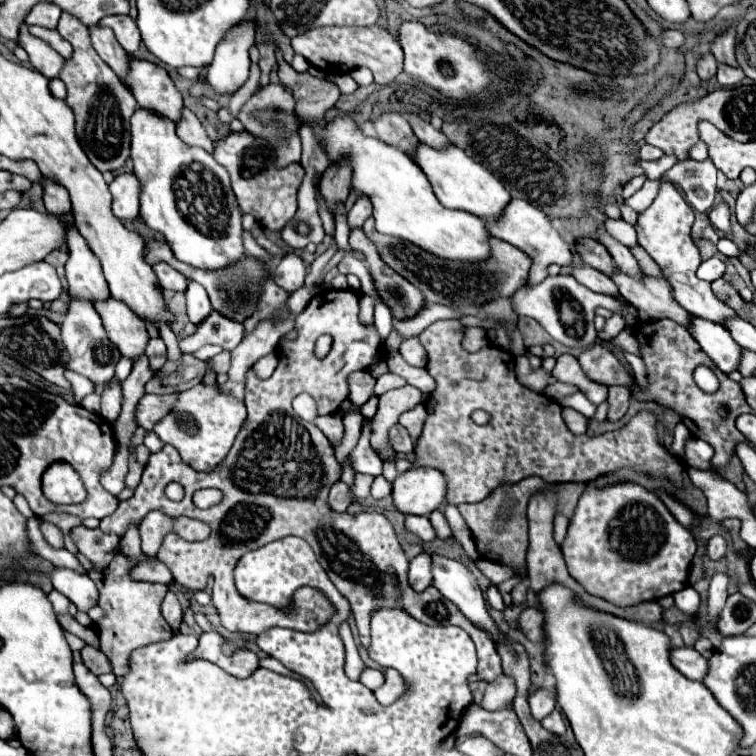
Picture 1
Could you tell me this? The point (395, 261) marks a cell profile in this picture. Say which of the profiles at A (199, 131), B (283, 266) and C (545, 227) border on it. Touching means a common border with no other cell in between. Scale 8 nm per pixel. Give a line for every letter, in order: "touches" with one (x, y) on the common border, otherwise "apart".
A: apart
B: apart
C: touches (518, 248)

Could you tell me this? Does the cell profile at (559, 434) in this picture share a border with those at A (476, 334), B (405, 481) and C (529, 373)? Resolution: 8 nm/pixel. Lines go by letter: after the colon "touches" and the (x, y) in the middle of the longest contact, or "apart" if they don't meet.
A: touches (467, 350)
B: touches (439, 471)
C: touches (521, 382)

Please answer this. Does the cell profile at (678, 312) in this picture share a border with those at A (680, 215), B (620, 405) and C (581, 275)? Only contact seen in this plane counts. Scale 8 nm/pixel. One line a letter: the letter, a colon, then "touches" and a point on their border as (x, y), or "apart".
A: touches (677, 300)
B: apart
C: touches (616, 285)

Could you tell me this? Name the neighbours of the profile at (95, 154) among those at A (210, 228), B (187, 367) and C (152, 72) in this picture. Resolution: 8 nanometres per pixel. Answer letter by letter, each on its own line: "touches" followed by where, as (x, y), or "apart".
A: touches (130, 131)
B: apart
C: touches (130, 92)

